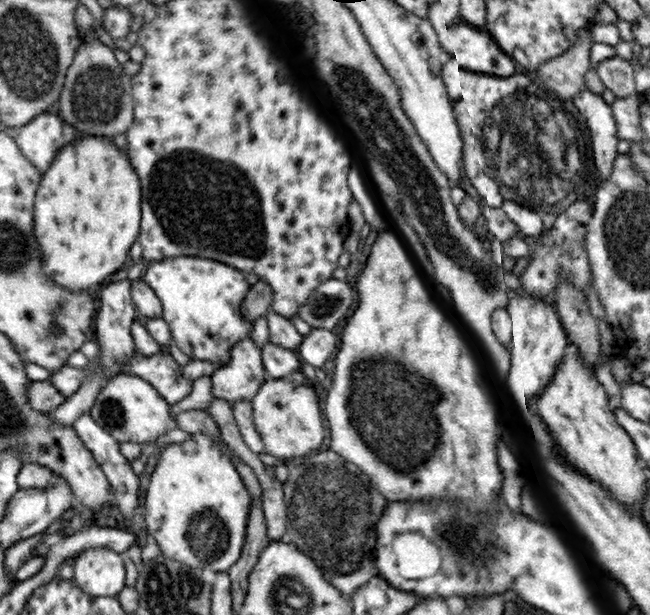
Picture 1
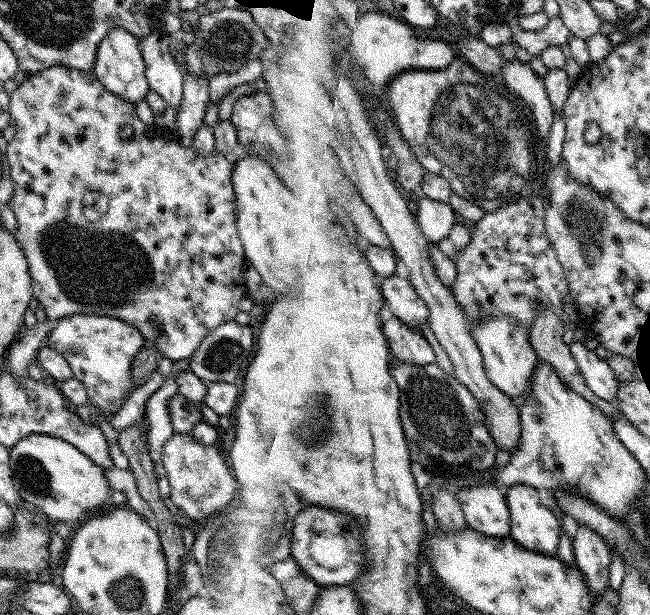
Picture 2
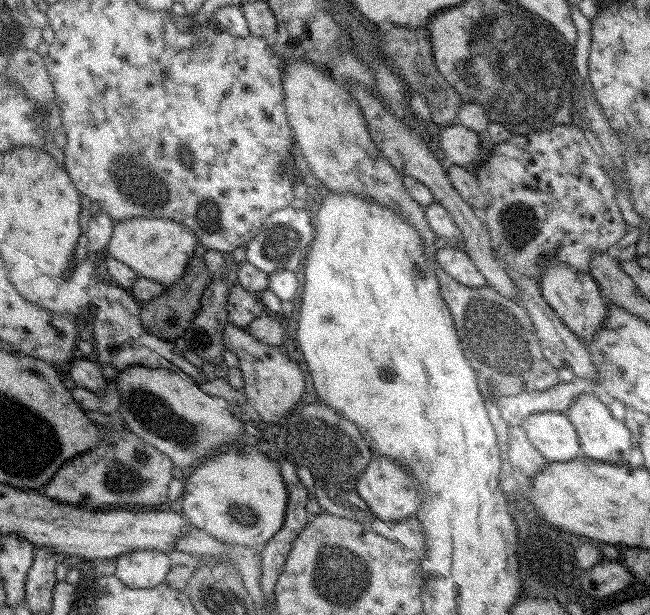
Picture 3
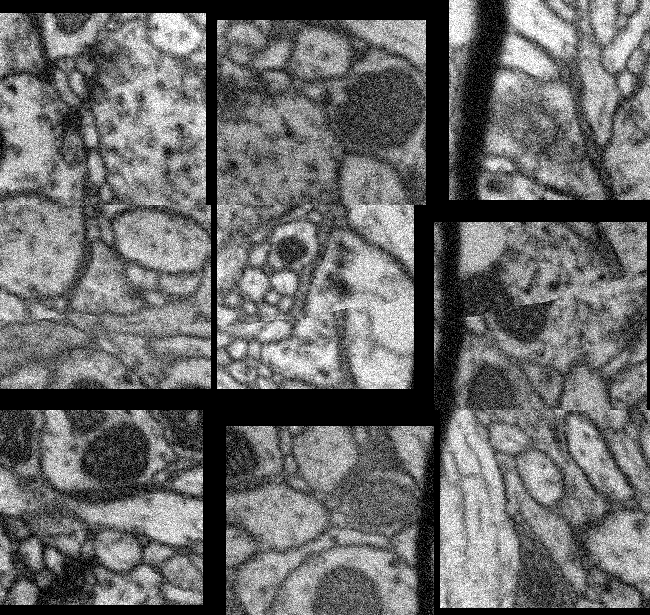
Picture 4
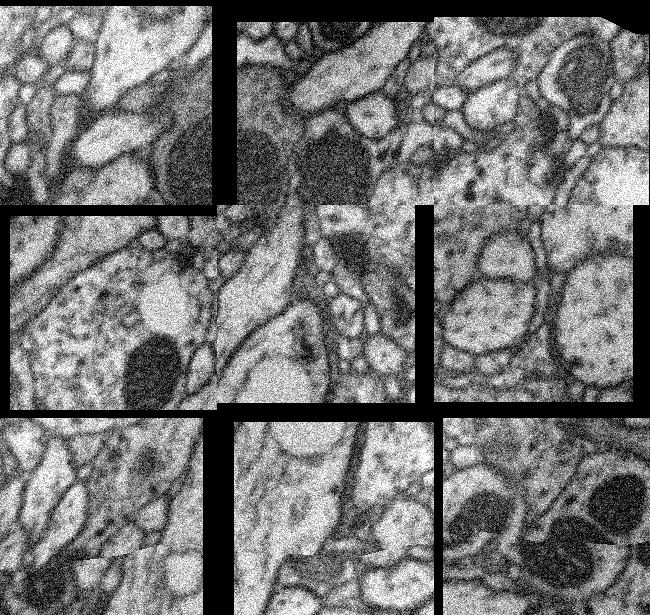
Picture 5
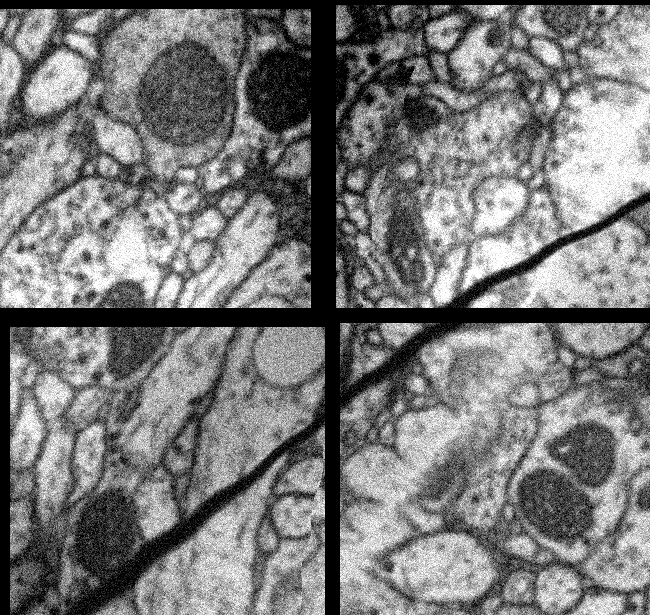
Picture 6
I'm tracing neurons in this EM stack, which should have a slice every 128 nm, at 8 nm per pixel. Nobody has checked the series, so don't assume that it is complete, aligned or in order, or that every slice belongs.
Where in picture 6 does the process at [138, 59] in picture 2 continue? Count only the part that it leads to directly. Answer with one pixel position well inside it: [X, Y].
[481, 45]

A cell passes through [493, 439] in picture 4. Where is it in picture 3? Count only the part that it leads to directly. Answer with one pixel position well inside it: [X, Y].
[635, 364]

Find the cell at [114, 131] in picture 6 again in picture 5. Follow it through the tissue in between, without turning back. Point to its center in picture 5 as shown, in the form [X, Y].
[170, 221]

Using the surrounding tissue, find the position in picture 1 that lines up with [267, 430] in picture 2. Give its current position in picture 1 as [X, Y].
[362, 381]

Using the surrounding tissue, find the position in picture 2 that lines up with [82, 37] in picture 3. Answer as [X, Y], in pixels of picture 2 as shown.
[46, 130]

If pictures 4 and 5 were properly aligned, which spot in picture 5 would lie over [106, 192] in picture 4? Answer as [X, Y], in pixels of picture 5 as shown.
[532, 238]

